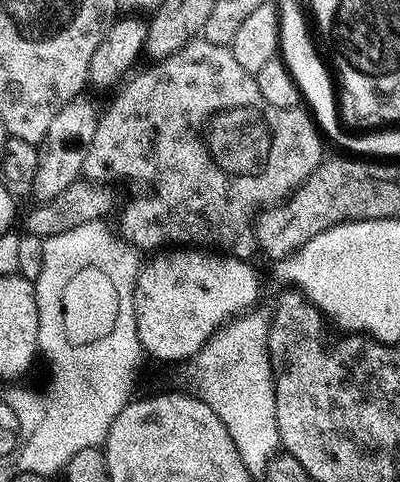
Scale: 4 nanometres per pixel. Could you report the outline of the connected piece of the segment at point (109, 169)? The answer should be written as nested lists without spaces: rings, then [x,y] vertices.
[[[201,36],[184,44],[180,50],[173,52],[173,56],[158,59],[151,64],[148,70],[141,71],[136,78],[128,77],[114,91],[114,94],[115,99],[108,104],[107,111],[104,114],[102,111],[98,115],[99,123],[87,149],[83,174],[93,182],[111,184],[114,183],[114,178],[128,178],[131,182],[148,182],[155,189],[155,198],[137,198],[123,210],[122,235],[132,246],[143,252],[146,250],[155,252],[160,248],[198,248],[204,252],[218,252],[230,254],[233,258],[250,259],[252,257],[250,254],[256,253],[257,250],[253,214],[250,214],[250,210],[254,211],[256,208],[263,208],[268,204],[282,203],[292,191],[302,186],[304,180],[319,167],[320,162],[325,158],[325,153],[323,154],[324,139],[321,137],[321,131],[314,117],[306,109],[299,106],[273,108],[273,104],[269,104],[269,100],[265,100],[265,96],[261,96],[261,88],[257,88],[255,76],[245,72],[245,68],[241,68],[241,64],[237,64],[231,47],[209,44]]]

